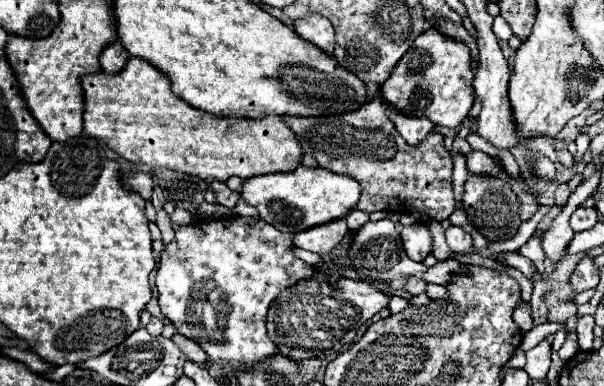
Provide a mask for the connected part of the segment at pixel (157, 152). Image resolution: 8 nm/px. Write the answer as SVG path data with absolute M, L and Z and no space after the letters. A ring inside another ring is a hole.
M132 56L128 66L118 74L92 74L82 78L84 88L84 132L92 138L100 138L114 150L118 156L128 162L148 164L152 168L168 168L184 174L194 174L202 180L220 180L226 182L232 176L240 176L244 180L276 174L276 172L294 172L302 164L304 148L294 136L294 132L286 126L280 116L266 116L264 120L246 120L246 118L218 118L214 114L196 110L188 106L182 98L174 96L170 88L170 78L158 72L150 62Z

